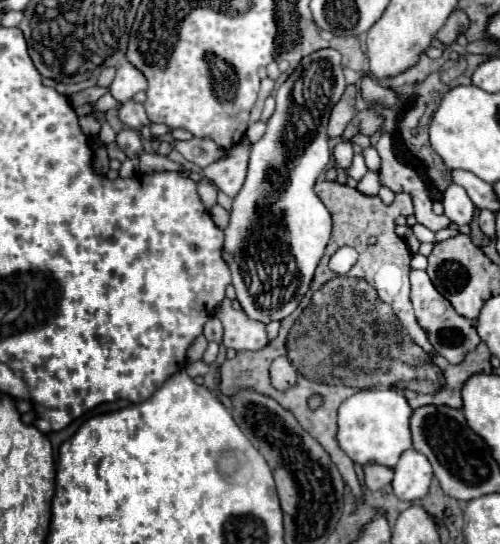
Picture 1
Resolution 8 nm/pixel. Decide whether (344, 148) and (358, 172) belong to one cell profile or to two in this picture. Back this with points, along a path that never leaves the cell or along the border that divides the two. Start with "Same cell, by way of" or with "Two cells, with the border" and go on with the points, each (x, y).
Two cells, with the border (350, 177), (348, 175), (348, 171), (350, 165), (353, 163), (354, 153)

